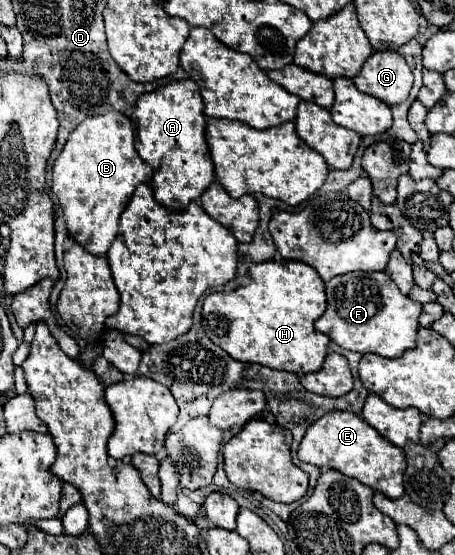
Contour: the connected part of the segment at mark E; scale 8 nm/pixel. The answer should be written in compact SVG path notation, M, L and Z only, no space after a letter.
M336 412L318 418L302 438L302 444L298 448L298 458L318 468L322 466L334 468L344 476L356 478L358 482L370 486L374 492L382 492L390 500L396 500L404 494L402 474L406 458L402 448L396 448L388 444L386 438L380 438L380 434L376 434L376 430L372 430L372 426L368 426L358 414Z

